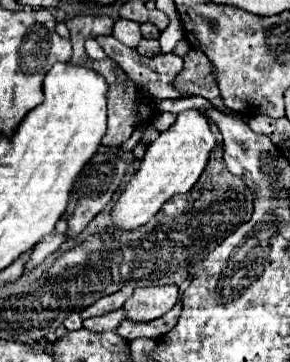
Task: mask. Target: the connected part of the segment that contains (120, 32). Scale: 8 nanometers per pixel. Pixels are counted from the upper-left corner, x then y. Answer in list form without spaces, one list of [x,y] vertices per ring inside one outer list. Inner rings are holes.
[[[118,19],[114,25],[114,33],[112,33],[118,41],[122,41],[128,47],[136,47],[142,39],[140,33],[140,25],[136,21],[128,21],[128,19]]]

